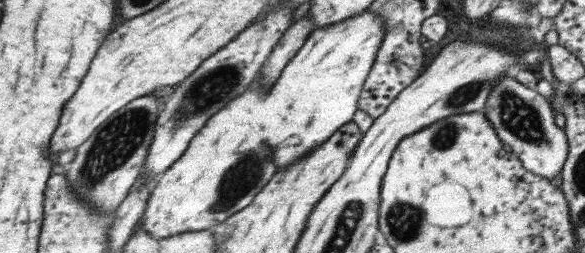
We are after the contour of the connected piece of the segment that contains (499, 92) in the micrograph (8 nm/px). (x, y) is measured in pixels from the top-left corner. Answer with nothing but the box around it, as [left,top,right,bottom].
[482,73,568,181]

